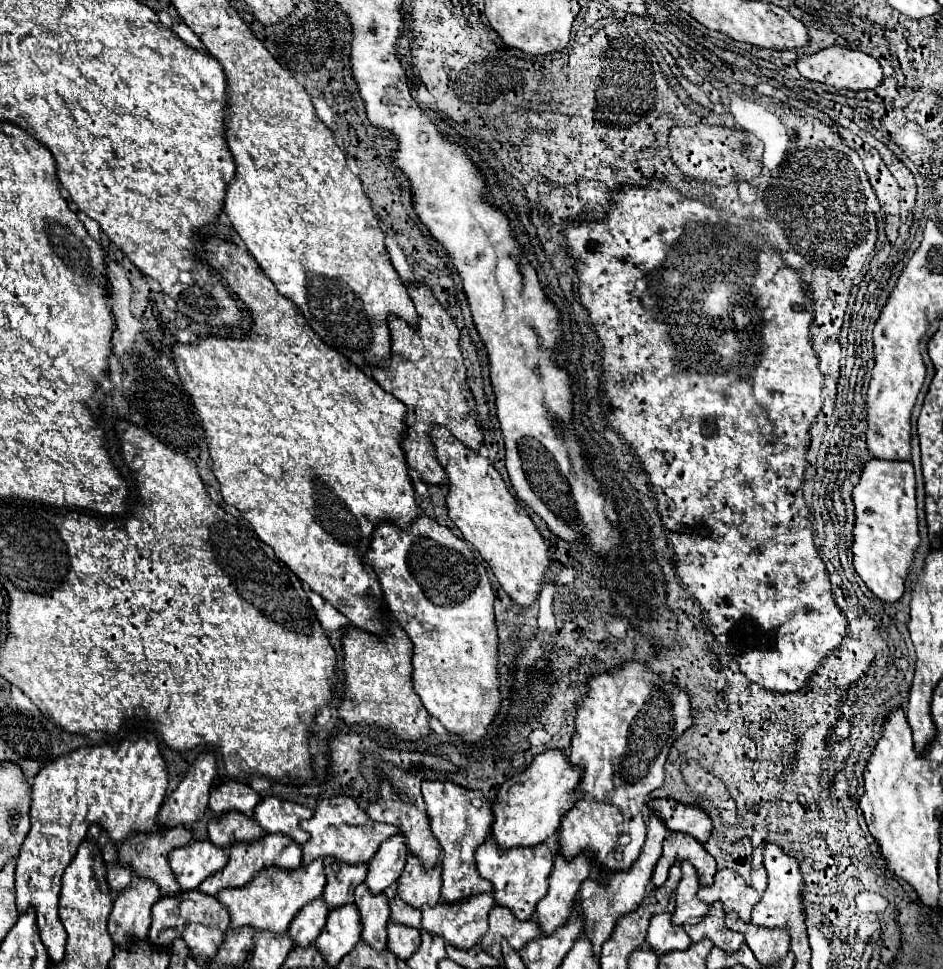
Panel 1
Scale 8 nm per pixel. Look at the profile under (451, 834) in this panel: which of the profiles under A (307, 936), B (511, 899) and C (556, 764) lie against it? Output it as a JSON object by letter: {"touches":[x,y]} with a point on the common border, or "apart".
{"A":"apart","B":{"touches":[476,865]},"C":{"touches":[493,818]}}

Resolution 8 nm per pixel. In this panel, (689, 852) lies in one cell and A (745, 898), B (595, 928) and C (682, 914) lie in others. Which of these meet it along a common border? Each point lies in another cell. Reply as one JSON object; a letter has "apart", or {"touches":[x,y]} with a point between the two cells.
{"A":{"touches":[712,881]},"B":{"touches":[658,859]},"C":{"touches":[695,869]}}

